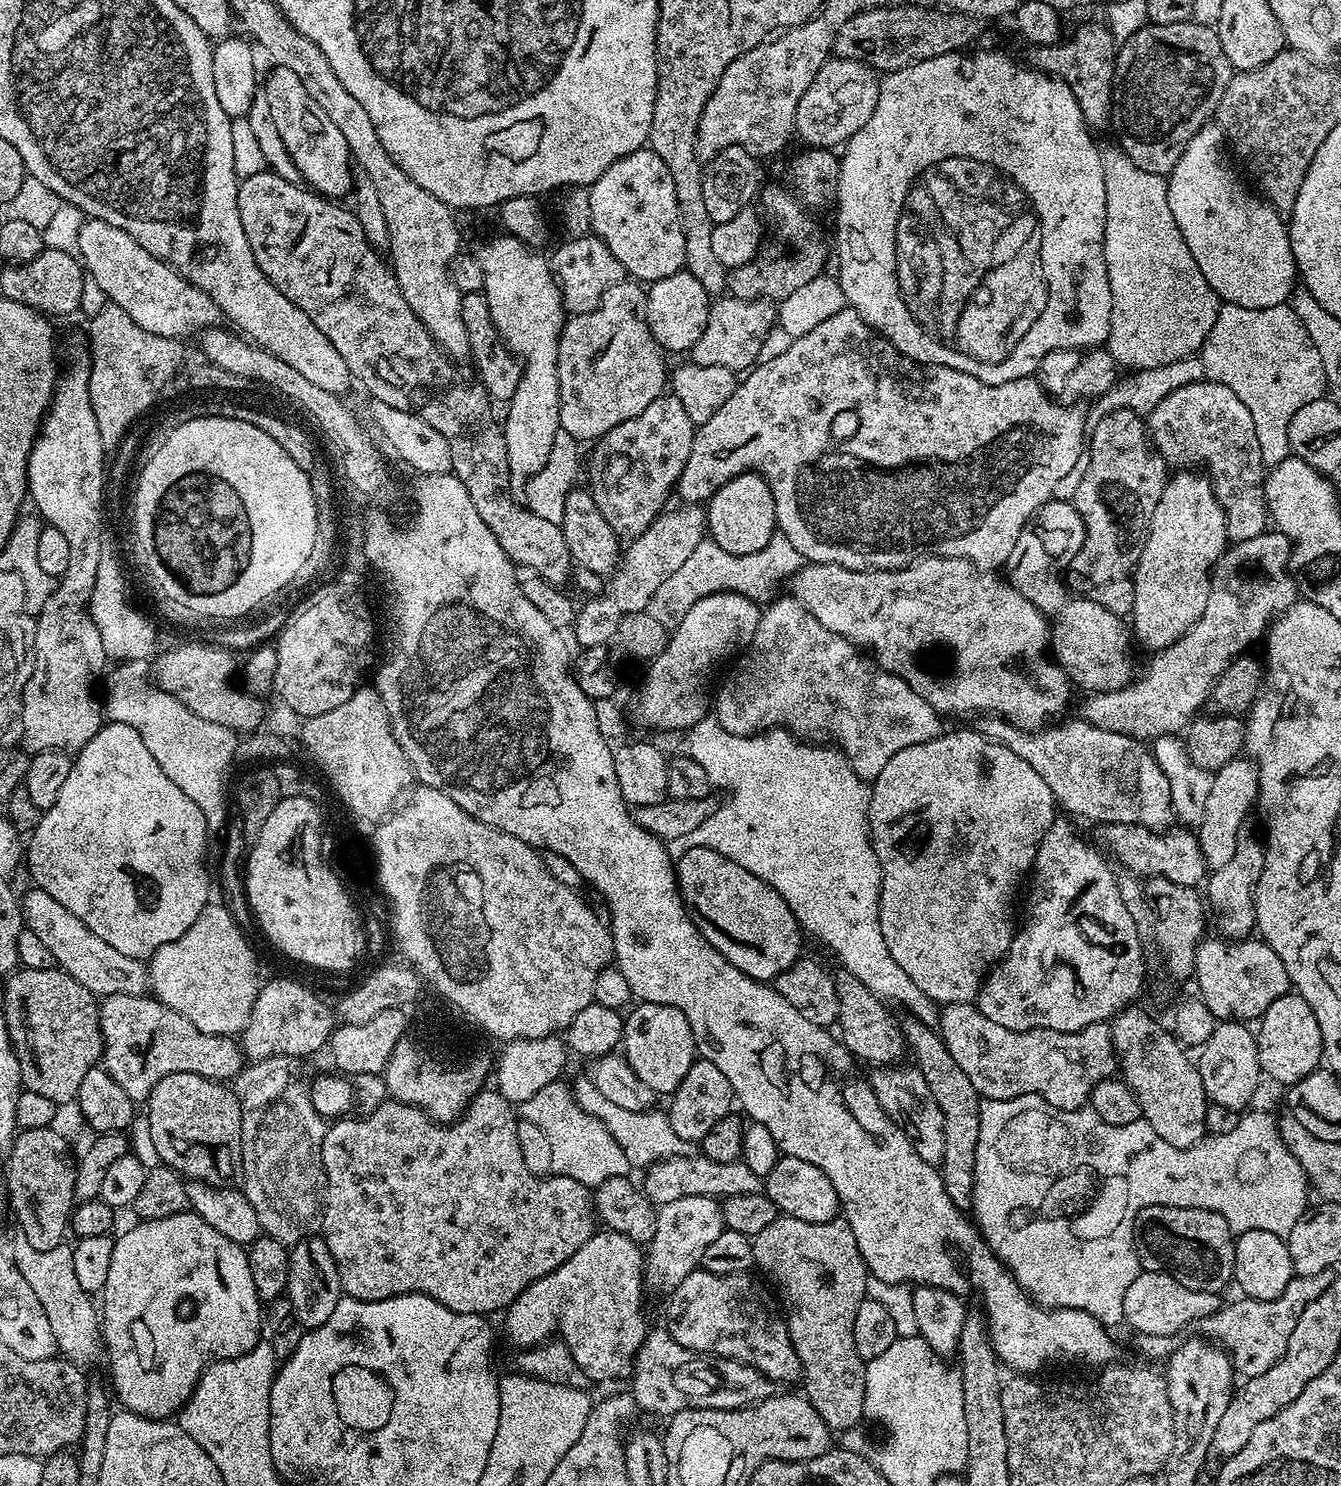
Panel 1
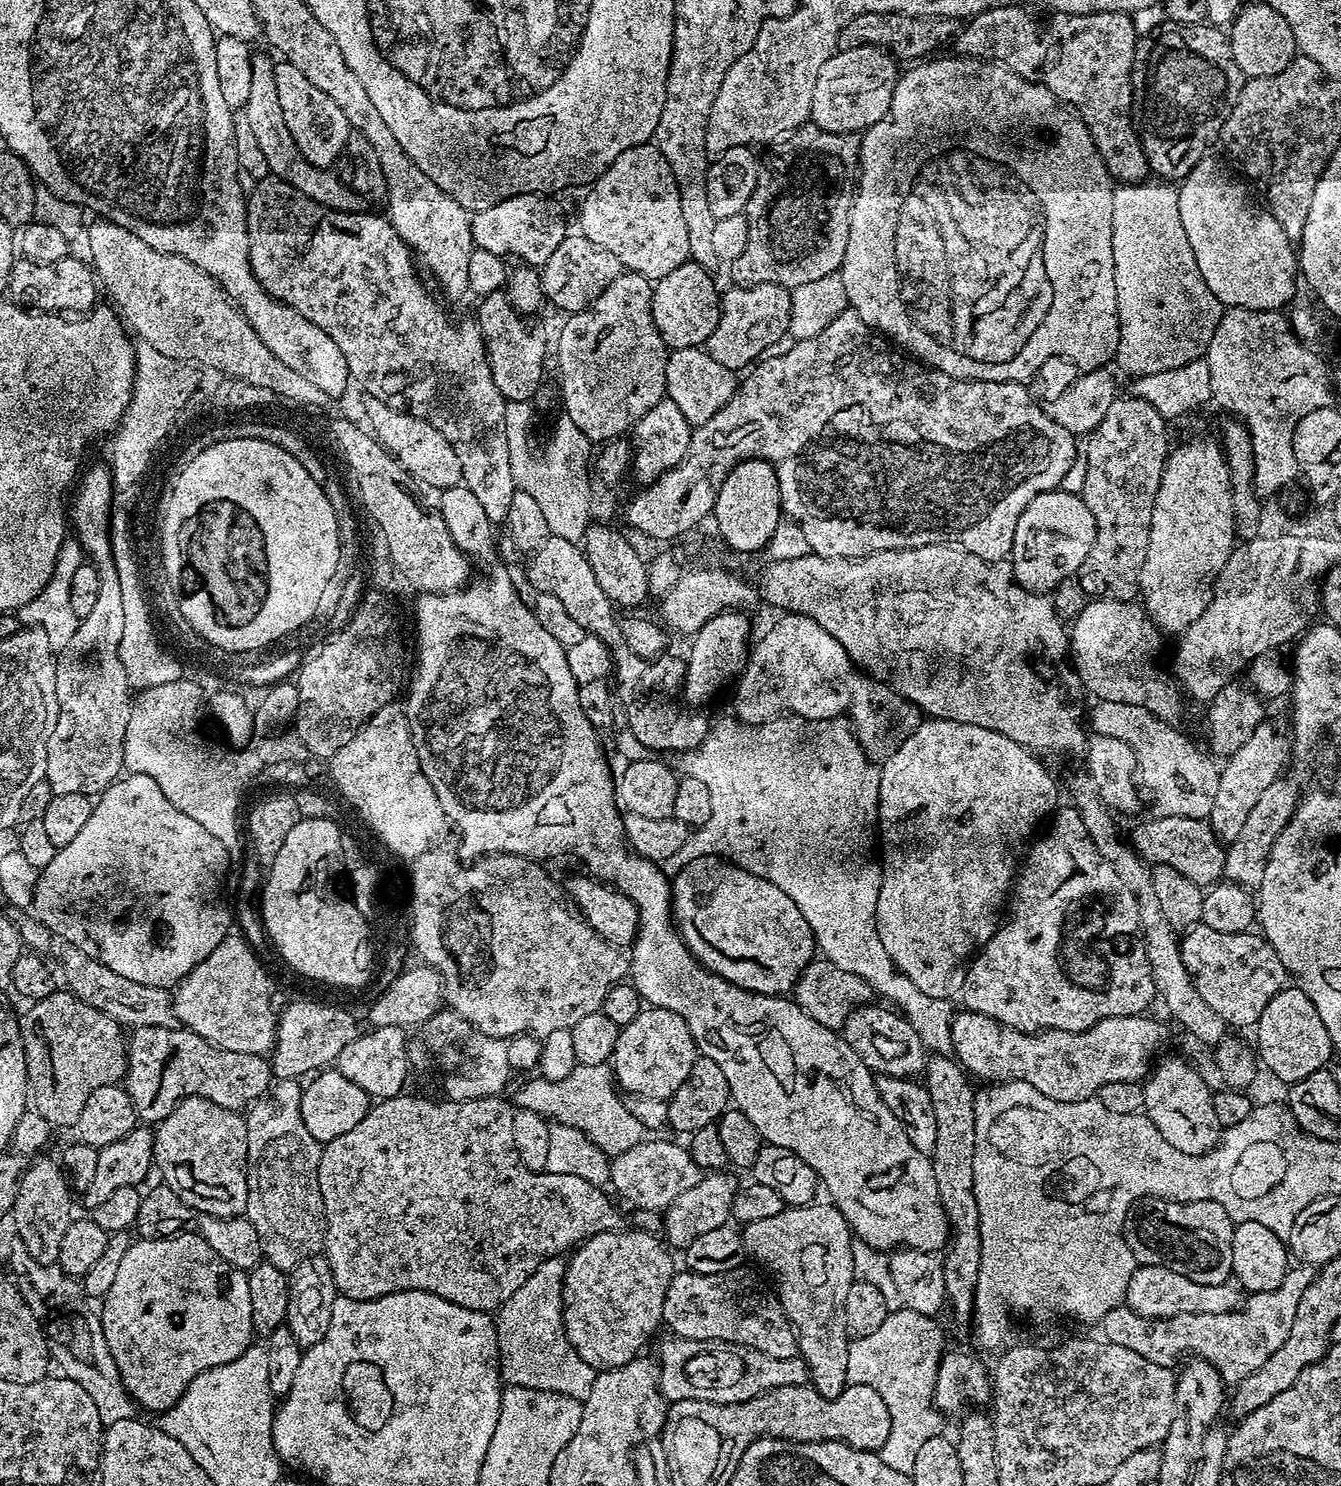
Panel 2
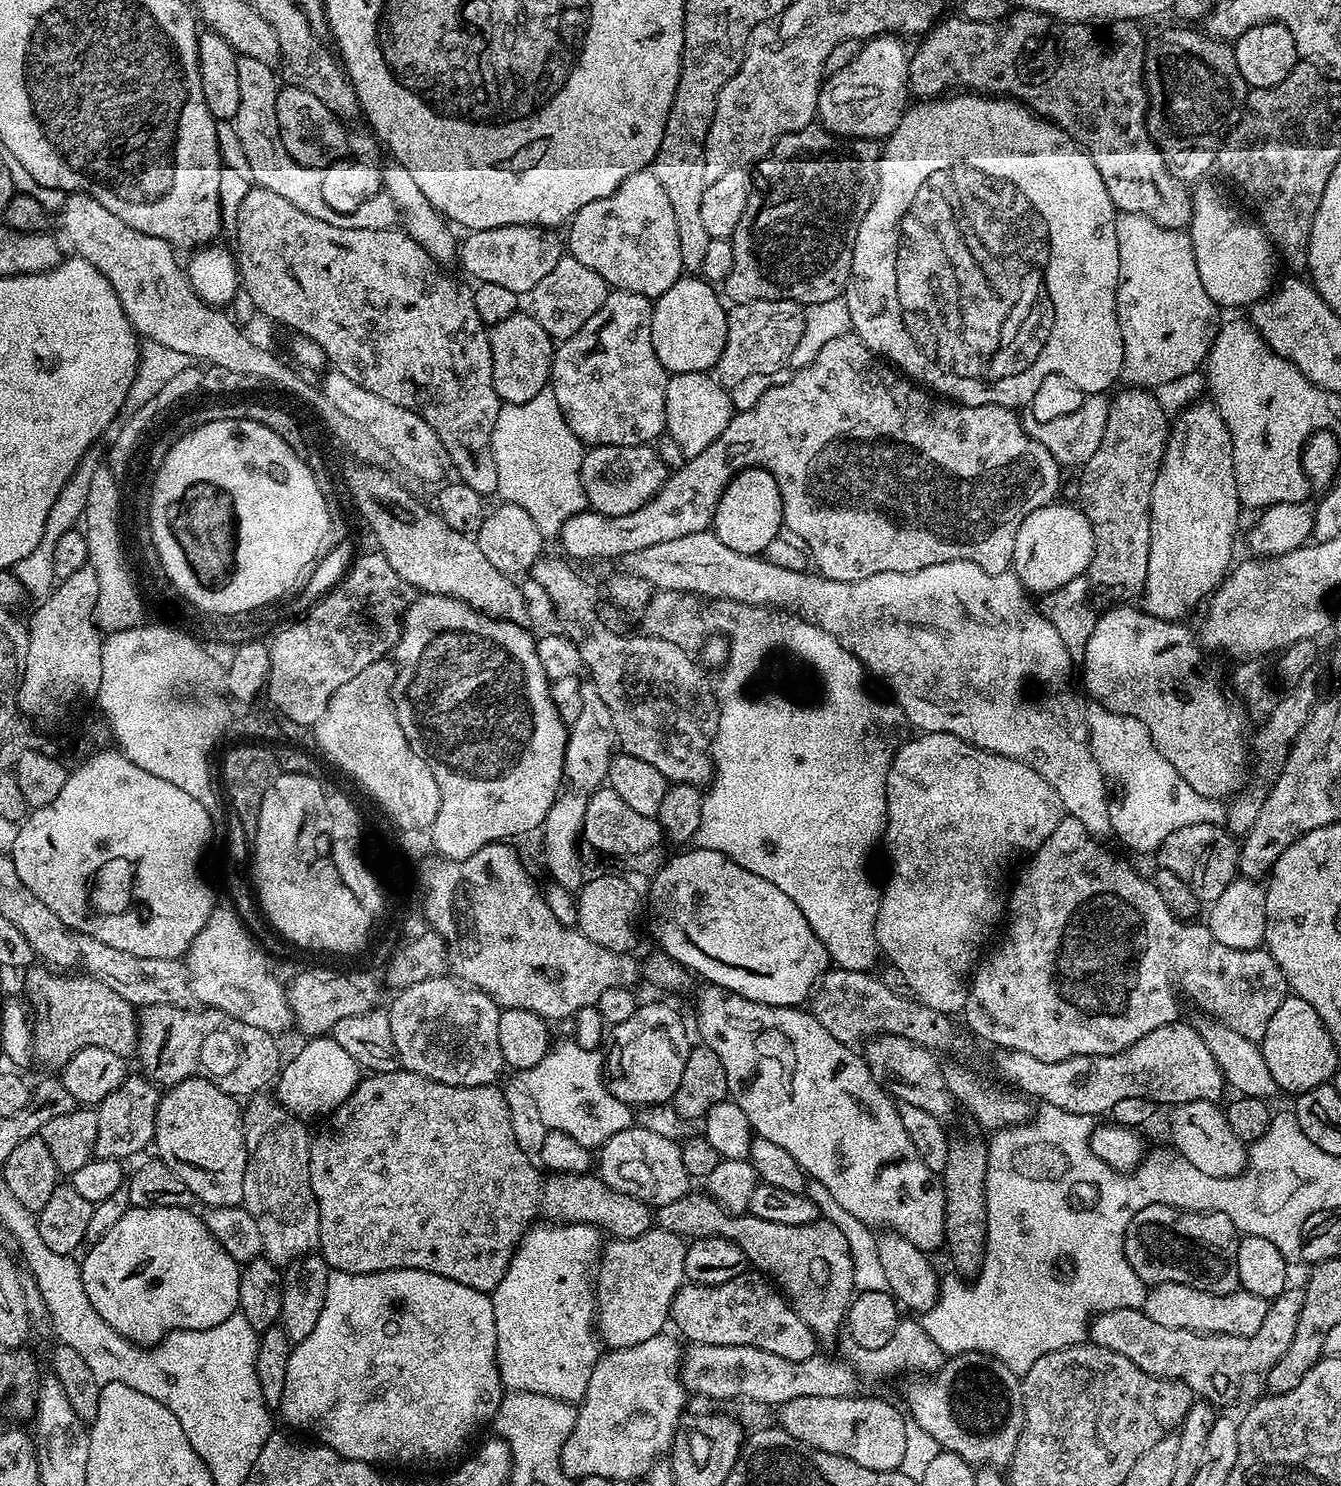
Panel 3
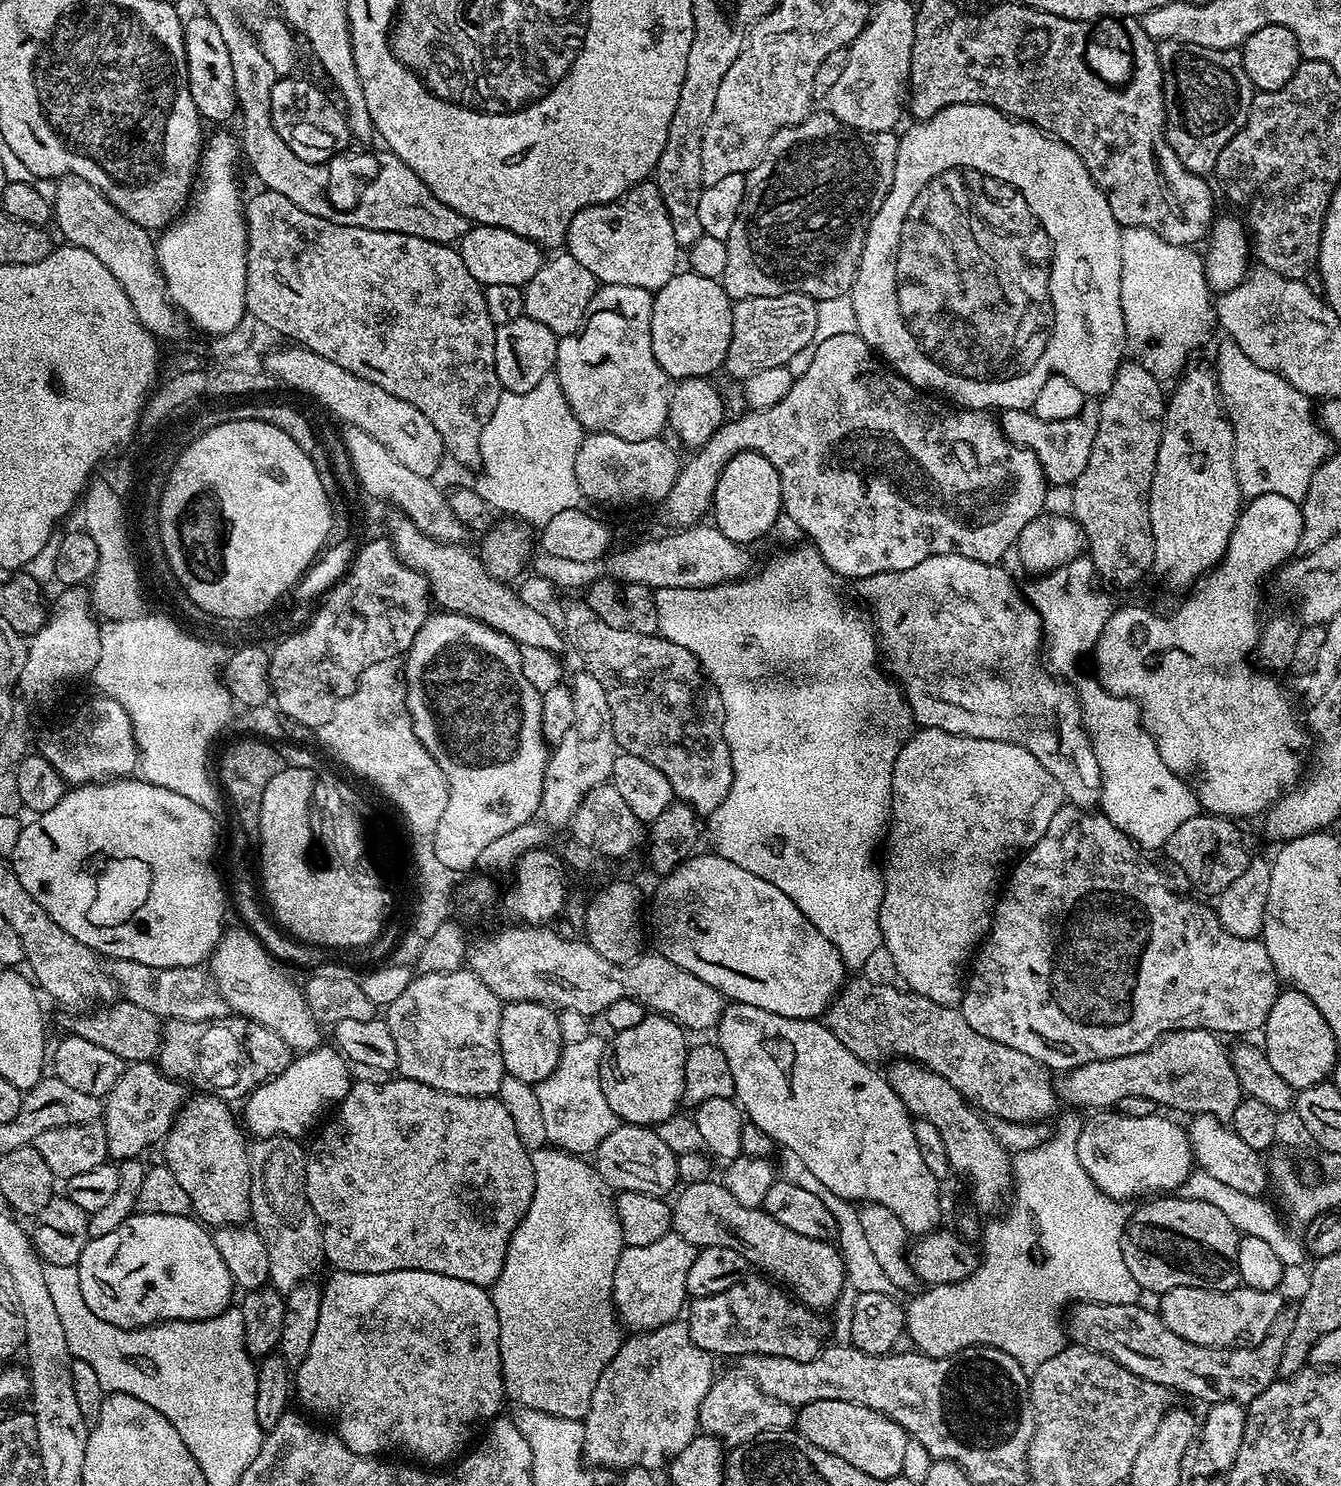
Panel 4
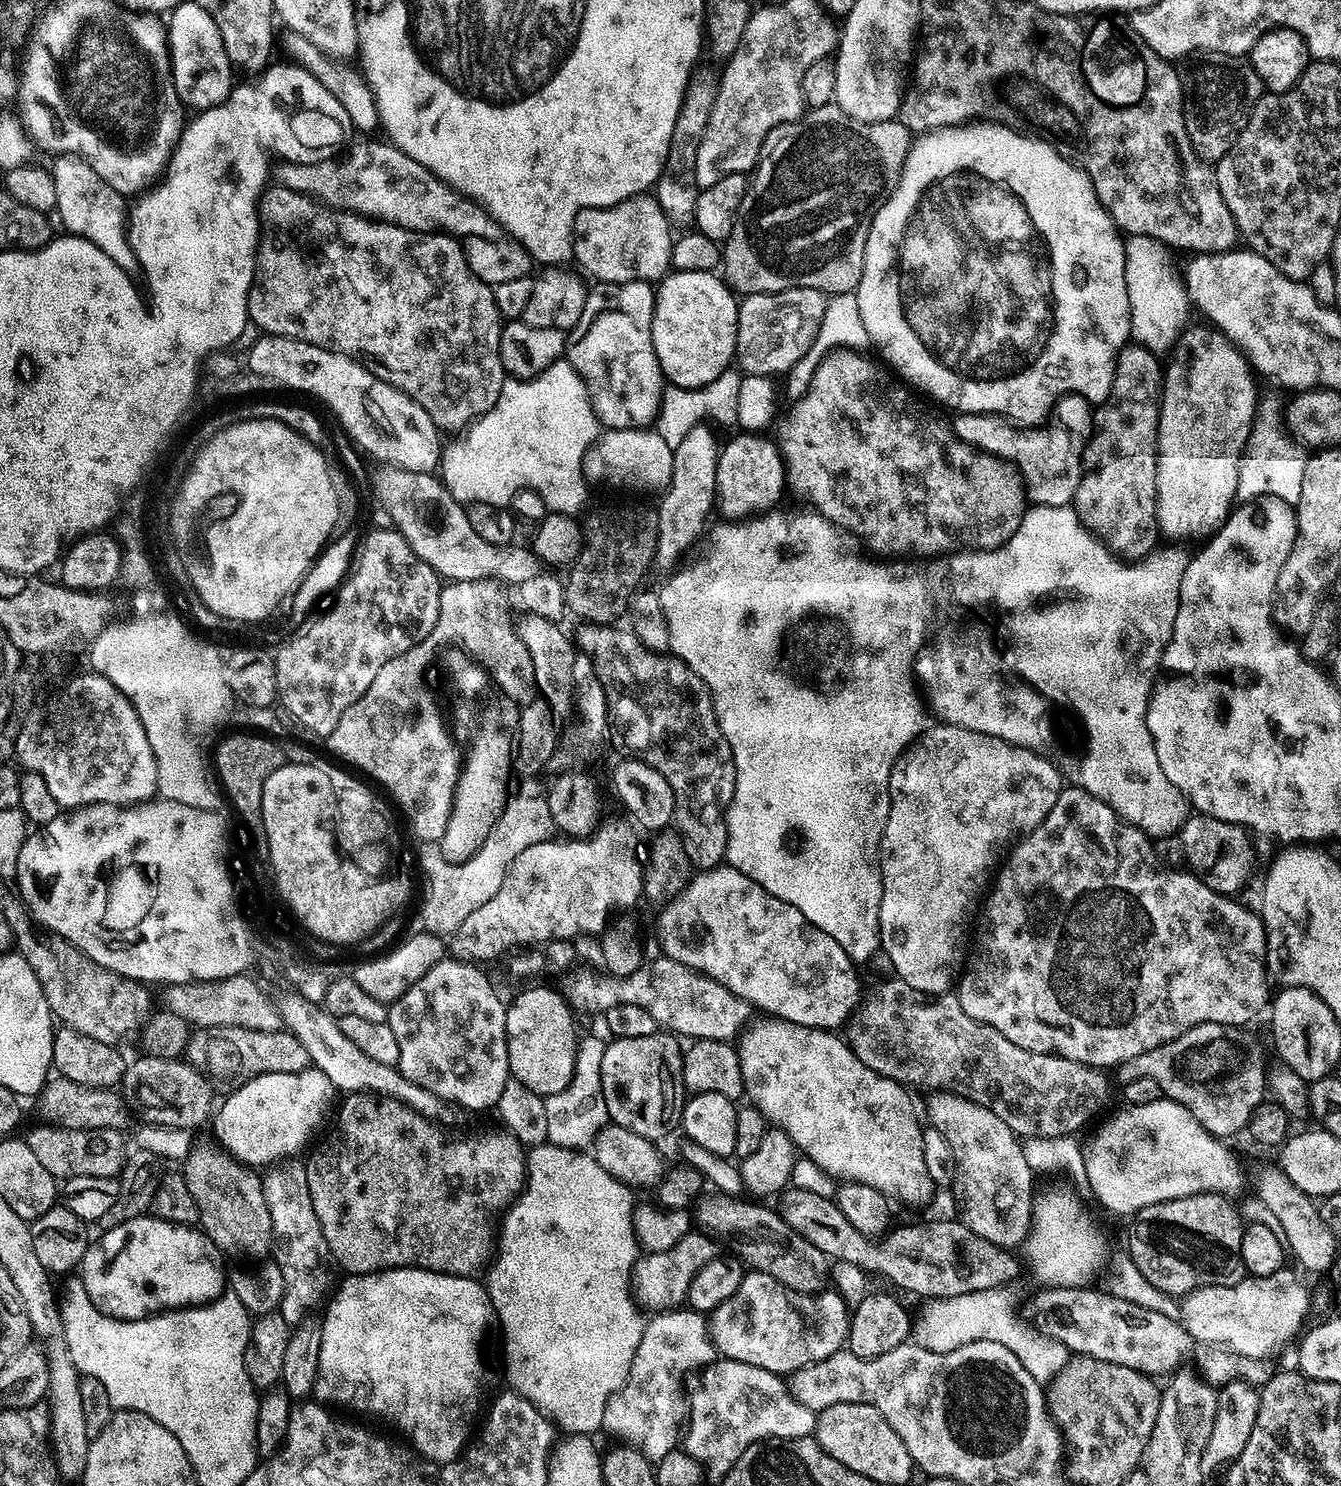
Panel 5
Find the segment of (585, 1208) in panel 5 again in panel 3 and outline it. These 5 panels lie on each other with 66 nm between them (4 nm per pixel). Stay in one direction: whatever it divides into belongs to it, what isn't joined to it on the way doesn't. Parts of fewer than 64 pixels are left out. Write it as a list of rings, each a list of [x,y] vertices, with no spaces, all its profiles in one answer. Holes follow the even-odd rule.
[[[540,1222],[525,1232],[524,1239],[521,1240],[519,1248],[516,1249],[508,1263],[506,1274],[500,1279],[500,1285],[495,1292],[491,1293],[494,1306],[494,1326],[496,1327],[496,1365],[500,1367],[500,1382],[505,1389],[513,1392],[546,1394],[569,1402],[583,1401],[590,1382],[592,1367],[595,1366],[602,1352],[601,1341],[594,1331],[594,1280],[590,1275],[594,1257],[602,1244],[600,1236],[602,1236],[601,1229],[594,1224],[565,1224],[563,1222]]]

